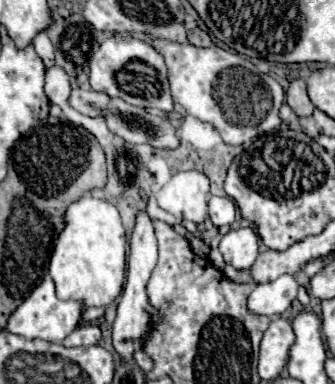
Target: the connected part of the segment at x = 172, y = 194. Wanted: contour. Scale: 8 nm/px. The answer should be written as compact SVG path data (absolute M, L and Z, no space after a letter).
M180 172L162 190L156 192L158 206L174 218L200 224L208 218L206 196L210 192L208 178L202 172Z

